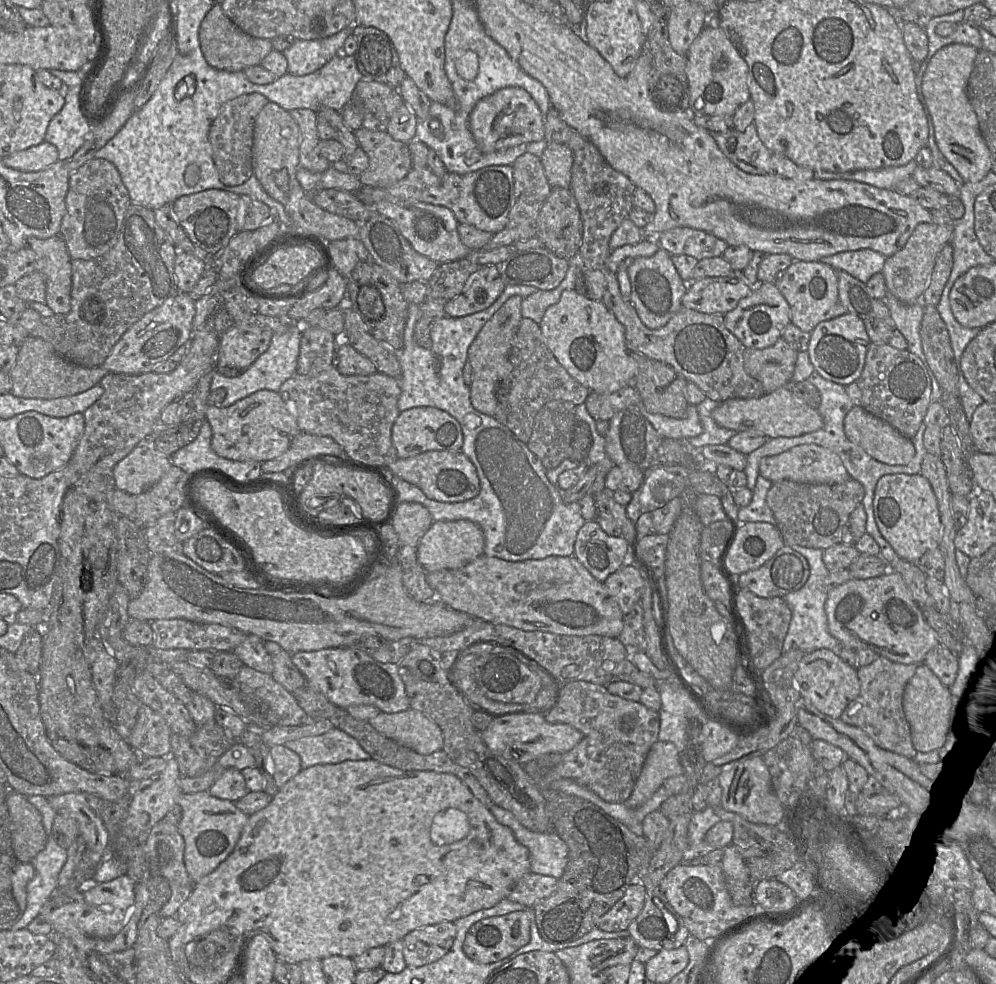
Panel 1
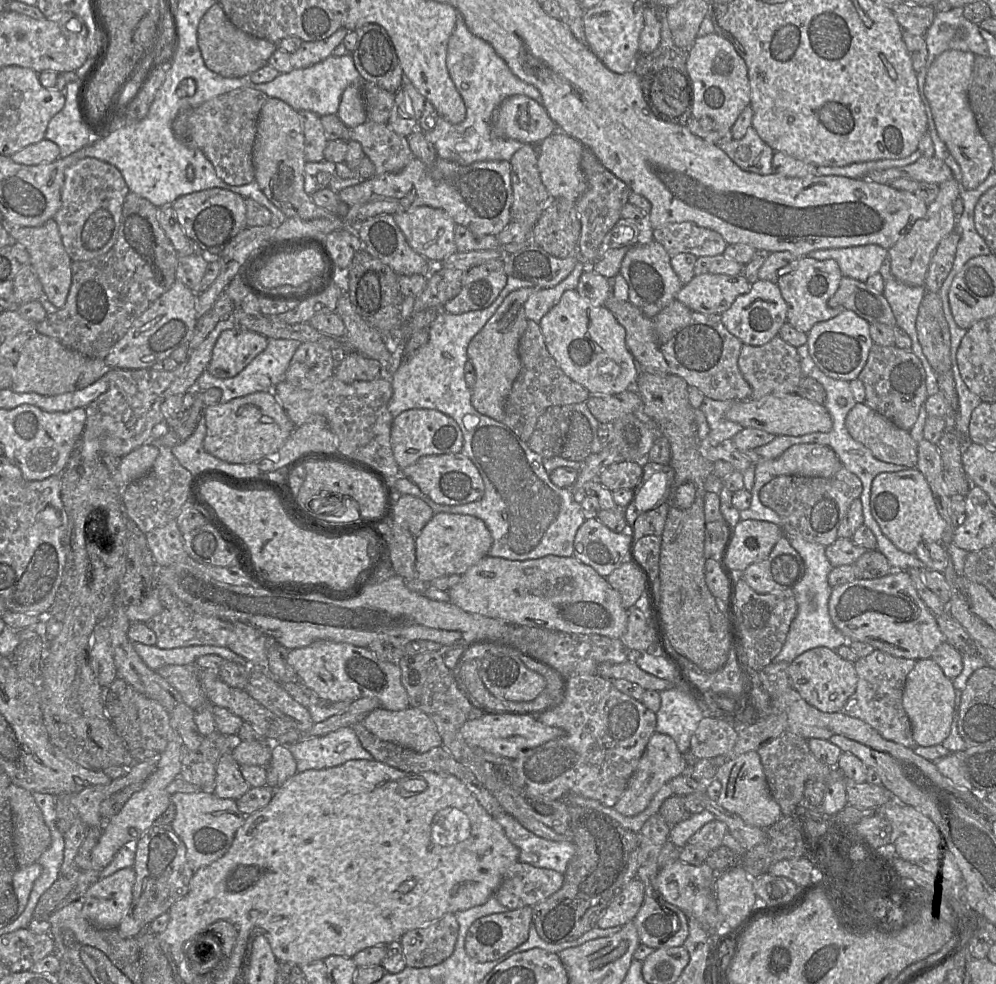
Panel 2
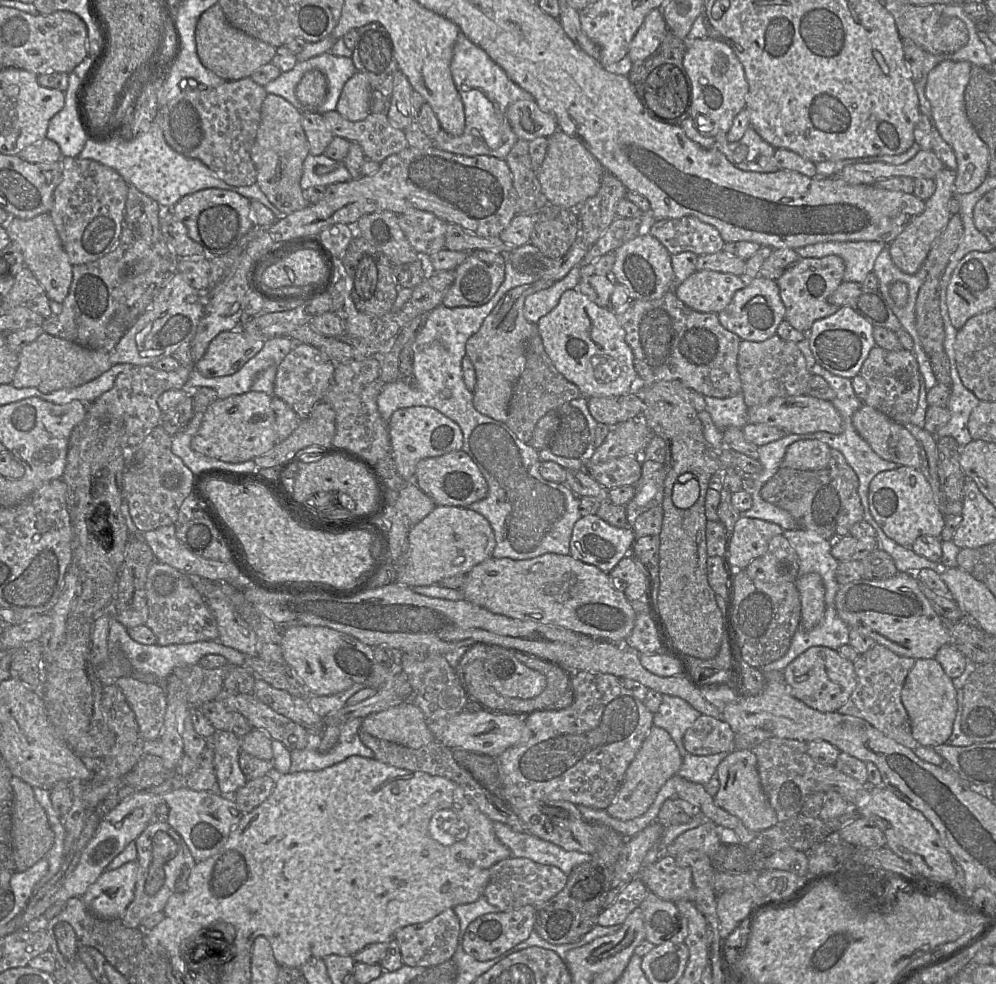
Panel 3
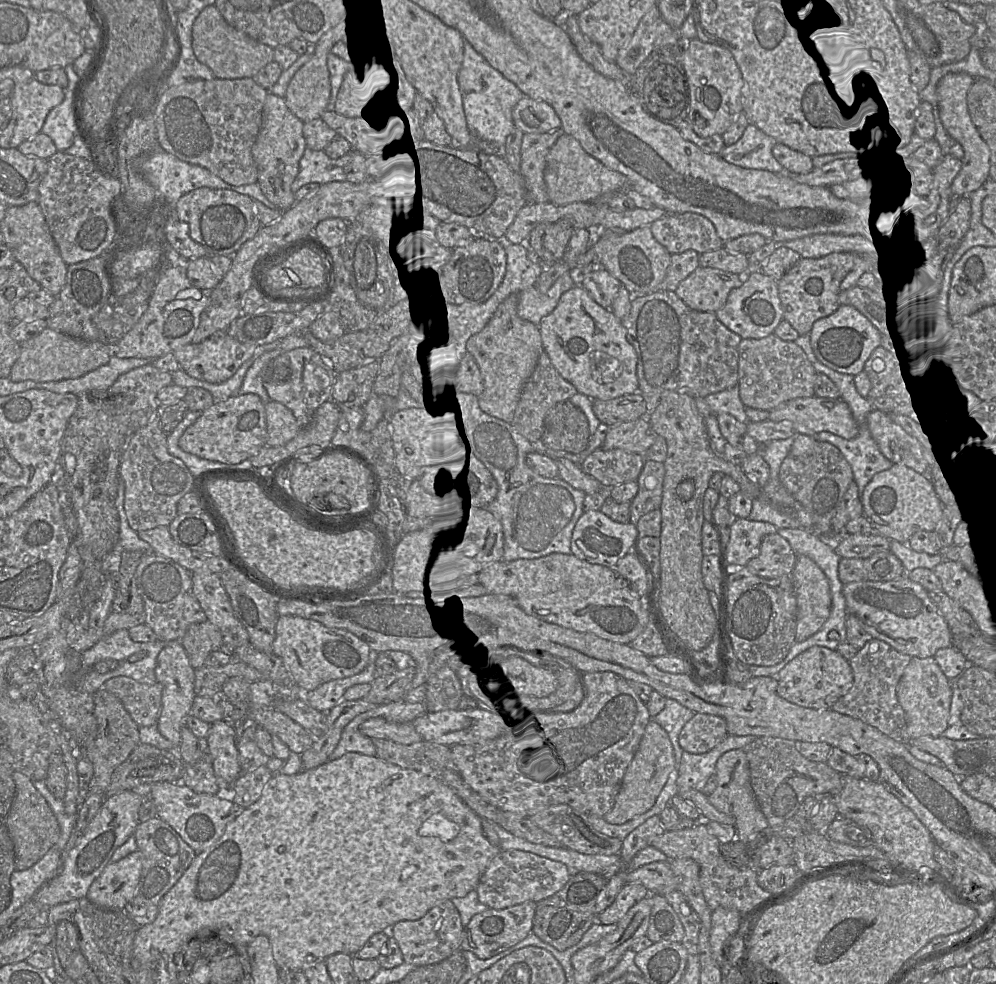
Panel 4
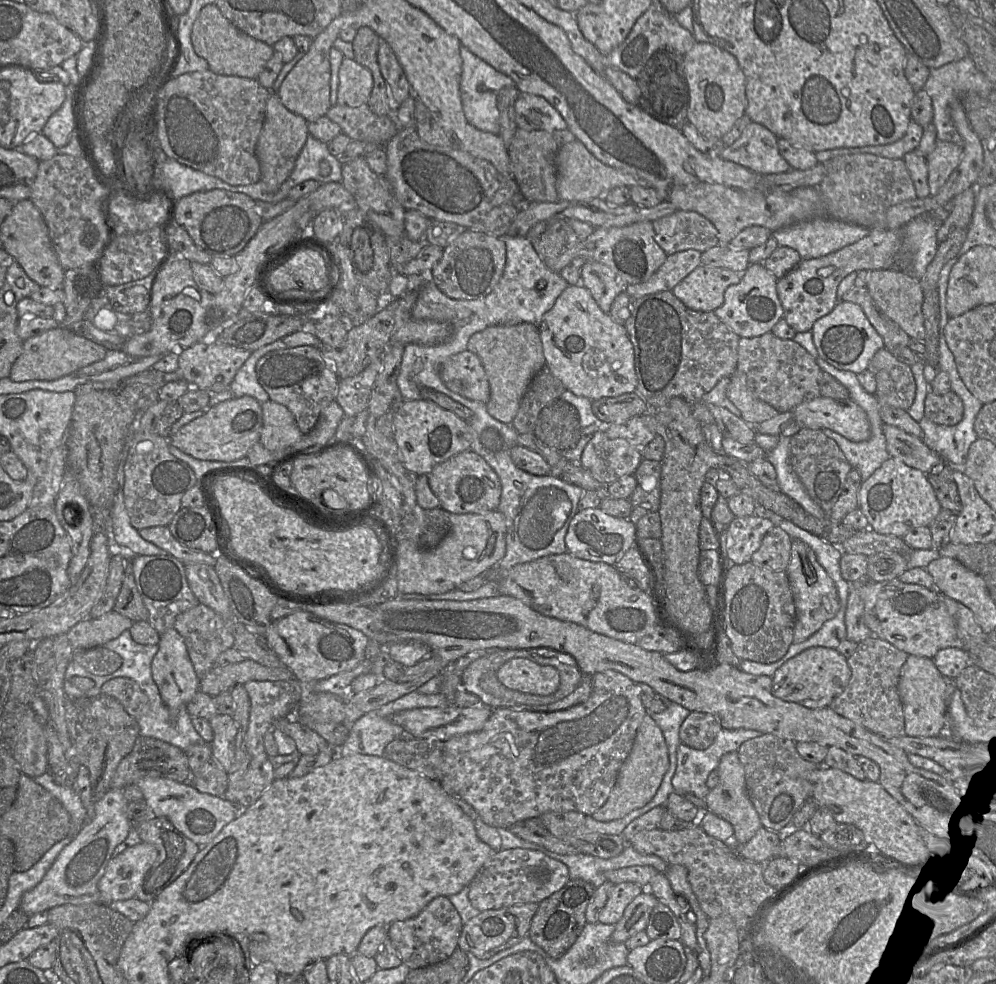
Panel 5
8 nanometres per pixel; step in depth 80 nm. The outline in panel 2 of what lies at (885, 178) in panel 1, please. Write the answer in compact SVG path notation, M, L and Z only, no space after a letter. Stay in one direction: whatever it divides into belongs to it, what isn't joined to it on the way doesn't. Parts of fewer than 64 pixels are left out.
M918 148L911 155L900 159L881 159L868 162L852 163L846 166L817 166L816 176L844 176L863 179L870 171L884 170L891 167L901 167L915 162L921 156Z

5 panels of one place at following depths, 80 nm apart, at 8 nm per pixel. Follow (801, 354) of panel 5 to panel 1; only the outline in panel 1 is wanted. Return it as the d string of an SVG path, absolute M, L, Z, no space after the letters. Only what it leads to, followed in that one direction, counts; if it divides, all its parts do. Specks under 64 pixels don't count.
M781 337L764 349L745 348L745 371L758 380L765 393L771 393L792 382L798 352Z

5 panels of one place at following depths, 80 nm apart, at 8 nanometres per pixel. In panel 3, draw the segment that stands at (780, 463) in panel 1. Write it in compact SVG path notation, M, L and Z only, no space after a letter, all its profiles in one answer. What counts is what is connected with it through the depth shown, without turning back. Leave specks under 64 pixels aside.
M803 439L790 444L780 467L798 470L819 470L830 460L830 447L816 439Z

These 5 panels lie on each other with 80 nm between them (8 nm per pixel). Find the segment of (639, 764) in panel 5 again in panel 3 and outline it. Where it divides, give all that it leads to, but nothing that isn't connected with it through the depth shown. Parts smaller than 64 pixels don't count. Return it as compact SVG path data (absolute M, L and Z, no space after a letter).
M653 725L628 766L621 788L615 801L606 809L607 813L621 821L632 820L645 814L666 781L678 774L682 762L683 757L671 735L665 729Z

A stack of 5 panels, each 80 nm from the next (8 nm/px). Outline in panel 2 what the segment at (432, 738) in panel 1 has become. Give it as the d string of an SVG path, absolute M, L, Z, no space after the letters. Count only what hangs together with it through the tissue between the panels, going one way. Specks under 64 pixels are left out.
M411 706L400 711L380 707L367 714L362 724L380 740L418 753L442 745L435 723L426 713Z

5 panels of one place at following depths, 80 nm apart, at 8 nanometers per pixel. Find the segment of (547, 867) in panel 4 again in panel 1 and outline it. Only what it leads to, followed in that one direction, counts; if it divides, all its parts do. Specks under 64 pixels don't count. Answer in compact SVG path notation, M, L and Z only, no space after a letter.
M529 872L514 885L506 899L533 908L556 890L557 882L554 877Z

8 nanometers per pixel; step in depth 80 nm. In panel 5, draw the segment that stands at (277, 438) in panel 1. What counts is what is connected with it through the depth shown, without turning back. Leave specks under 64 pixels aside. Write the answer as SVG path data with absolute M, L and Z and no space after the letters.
M242 396L211 405L200 417L181 427L168 443L199 460L231 462L246 457L249 449L260 439L262 428L261 403L251 396Z

